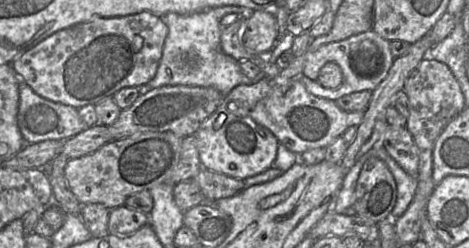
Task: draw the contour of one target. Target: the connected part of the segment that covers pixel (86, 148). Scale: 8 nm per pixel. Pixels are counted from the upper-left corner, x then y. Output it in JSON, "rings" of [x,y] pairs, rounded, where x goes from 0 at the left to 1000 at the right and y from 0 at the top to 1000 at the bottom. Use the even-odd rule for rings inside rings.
{"rings":[[[207,500],[136,569],[132,617],[147,645],[188,625],[237,569],[228,508]]]}

